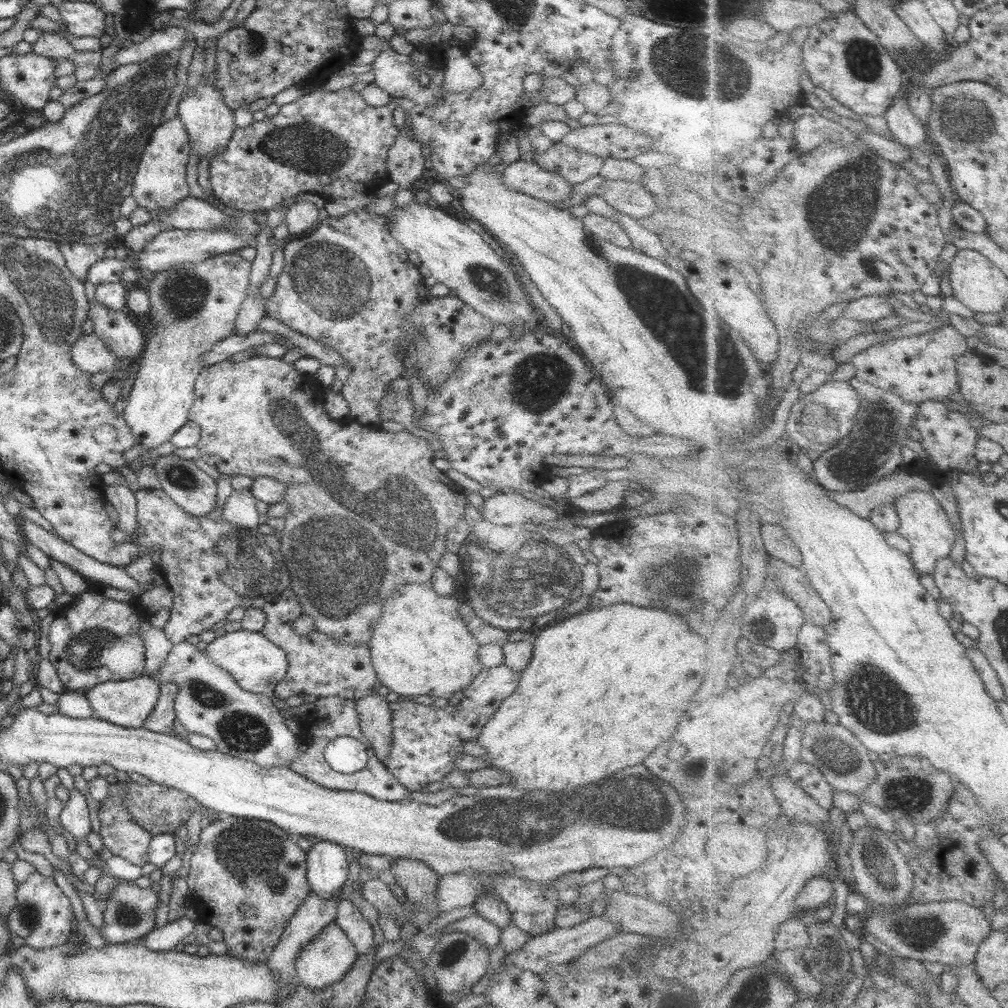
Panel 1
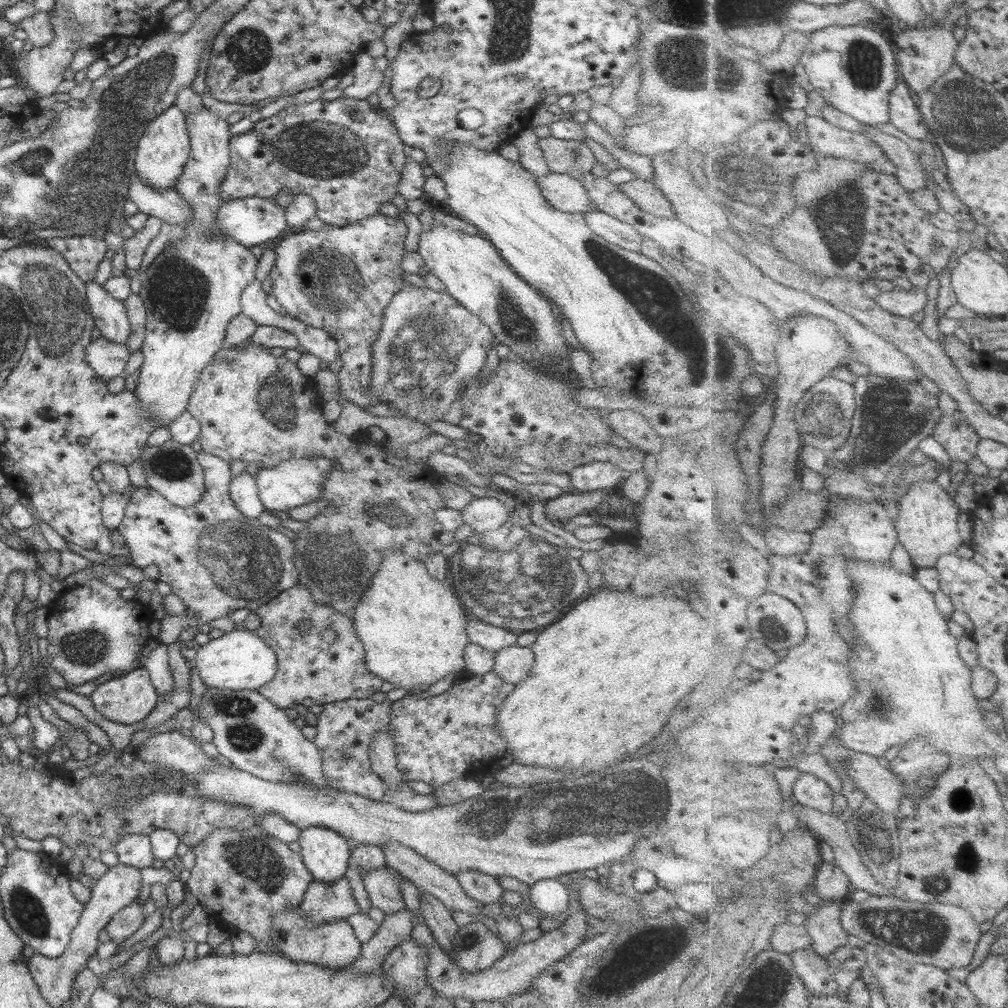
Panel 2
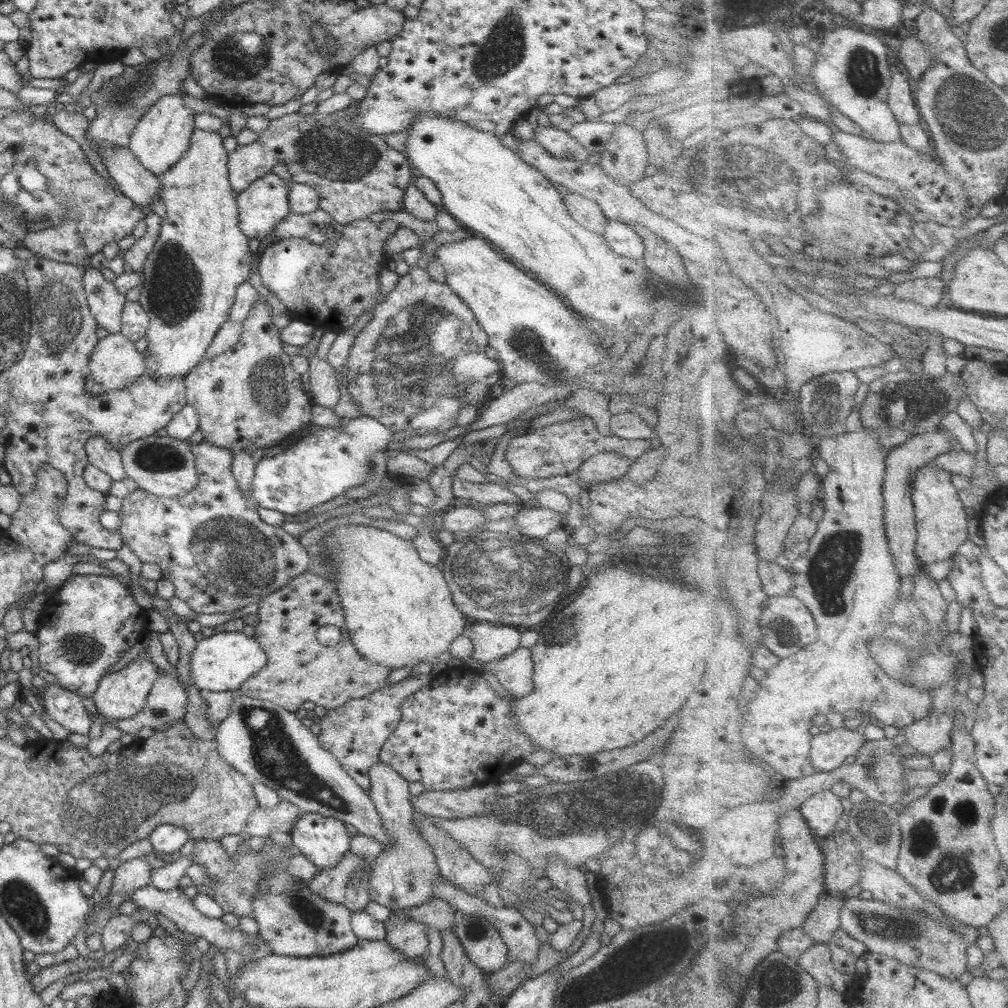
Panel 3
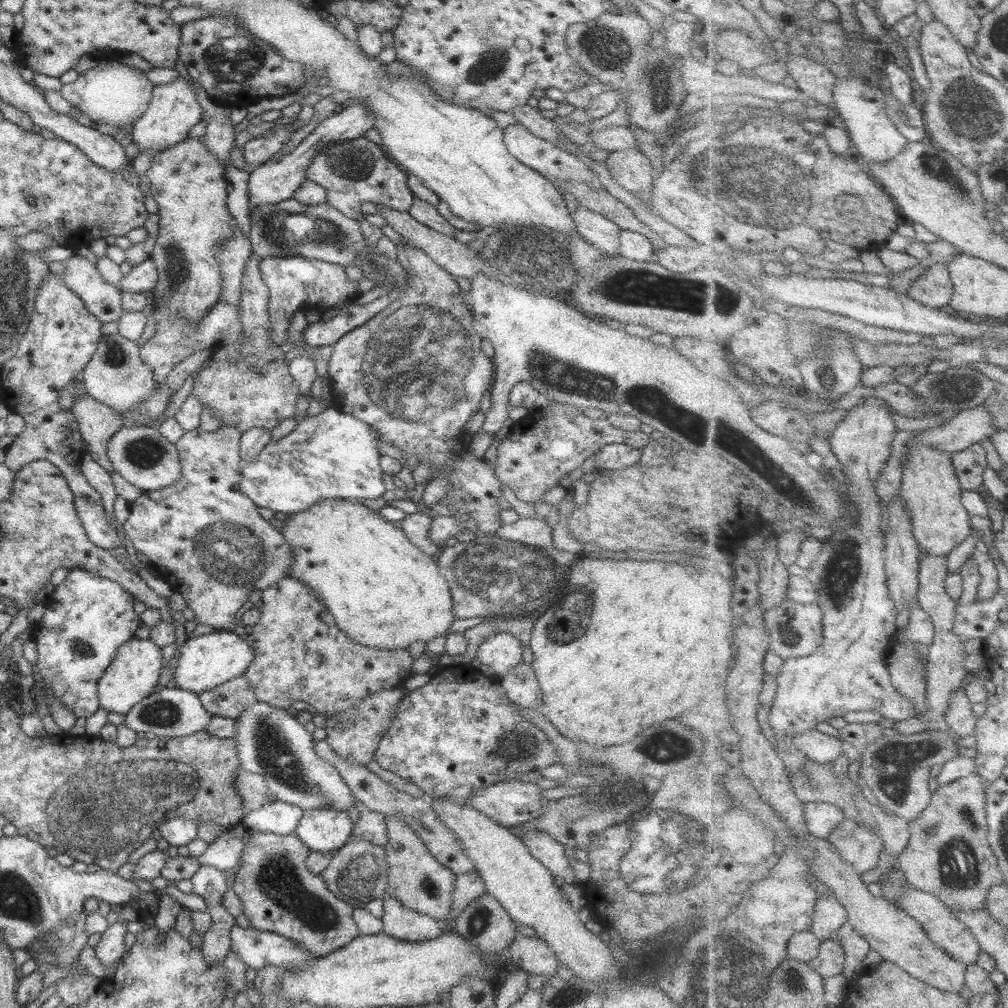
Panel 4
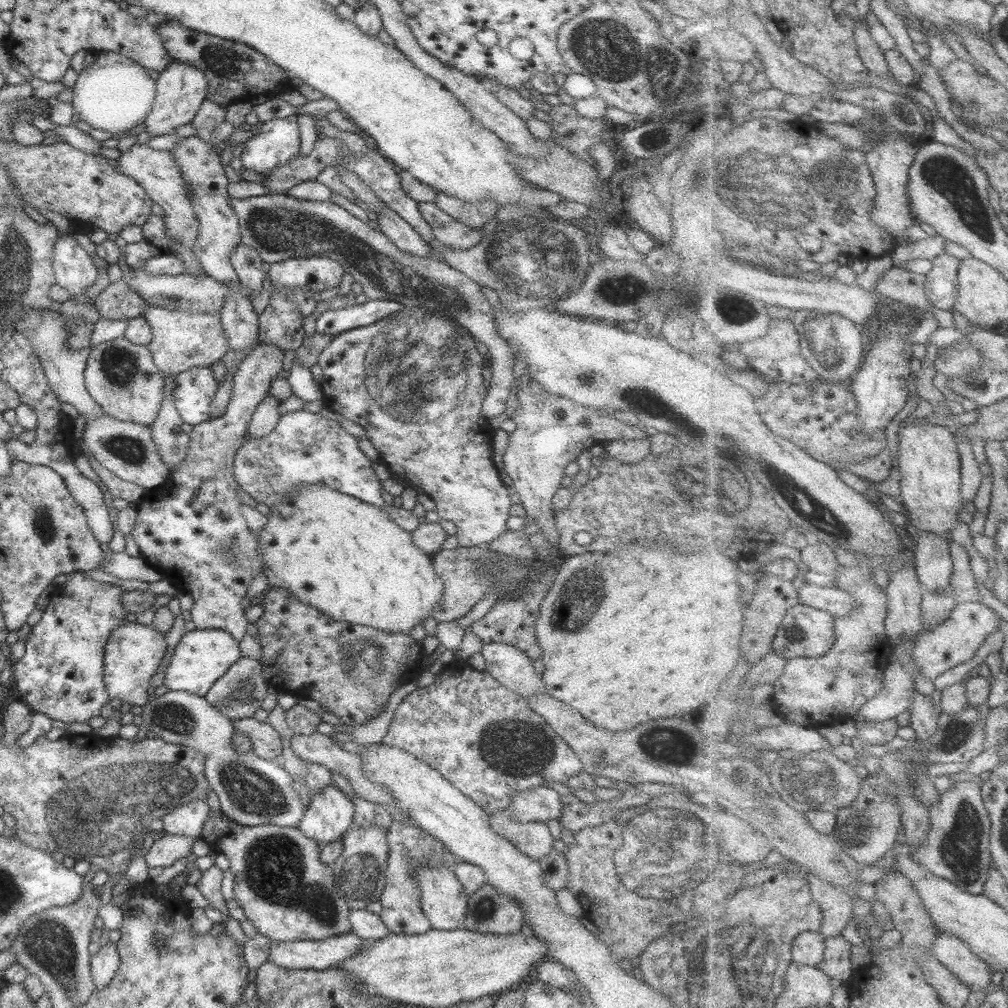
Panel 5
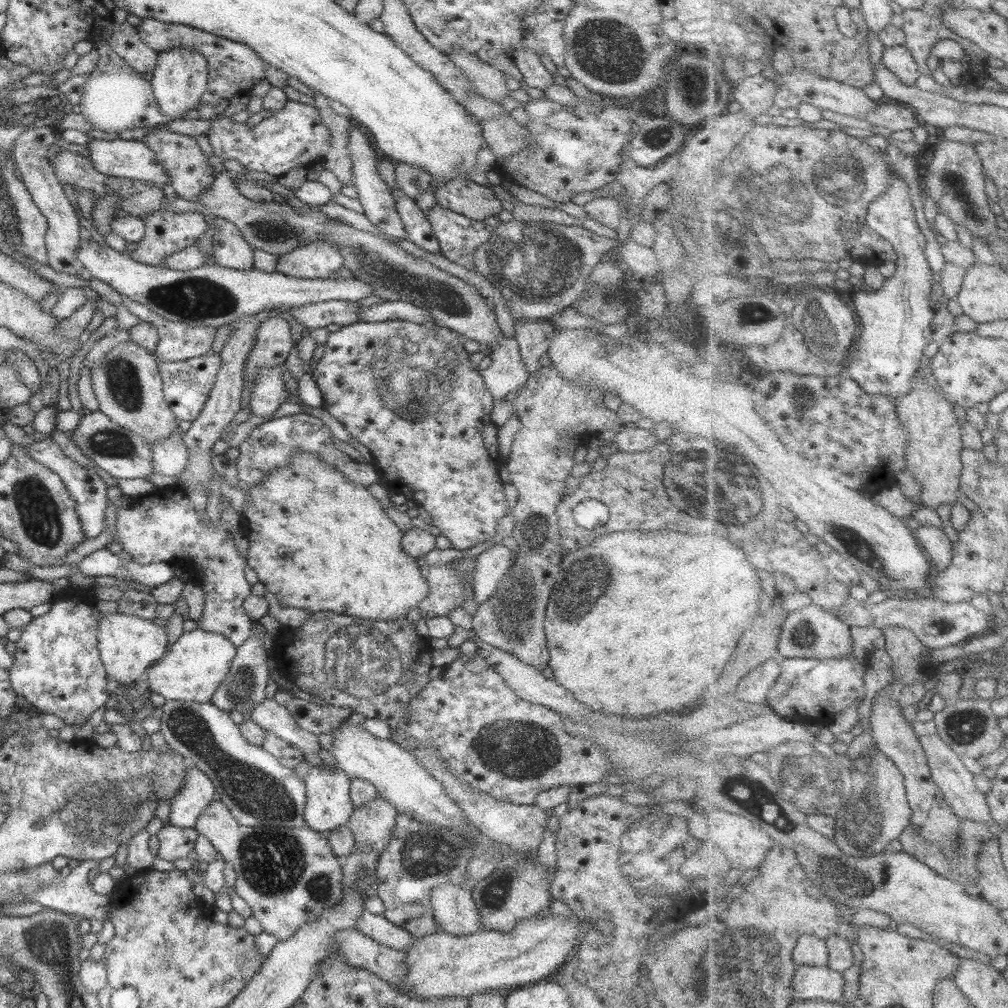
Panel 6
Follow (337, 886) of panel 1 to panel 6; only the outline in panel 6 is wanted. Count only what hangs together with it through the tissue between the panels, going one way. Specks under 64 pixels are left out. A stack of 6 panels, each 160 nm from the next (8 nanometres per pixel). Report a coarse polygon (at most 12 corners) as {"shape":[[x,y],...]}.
{"shape":[[320,763],[303,781],[307,827],[327,835],[355,807],[351,778]]}

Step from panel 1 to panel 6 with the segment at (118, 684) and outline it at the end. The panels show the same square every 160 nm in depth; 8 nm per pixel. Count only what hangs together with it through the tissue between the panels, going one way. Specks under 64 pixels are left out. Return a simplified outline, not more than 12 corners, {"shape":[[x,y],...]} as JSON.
{"shape":[[103,601],[98,649],[107,676],[142,685],[168,651],[164,627]]}

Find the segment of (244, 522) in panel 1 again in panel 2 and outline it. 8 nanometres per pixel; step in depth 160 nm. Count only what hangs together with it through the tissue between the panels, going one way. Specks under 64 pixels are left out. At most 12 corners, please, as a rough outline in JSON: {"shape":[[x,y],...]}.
{"shape":[[250,473],[234,475],[230,498],[250,519],[265,511],[256,479]]}

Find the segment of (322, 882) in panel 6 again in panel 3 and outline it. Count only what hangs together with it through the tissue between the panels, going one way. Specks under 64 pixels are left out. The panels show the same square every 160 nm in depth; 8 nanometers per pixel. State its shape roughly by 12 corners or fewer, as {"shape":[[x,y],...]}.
{"shape":[[268,841],[252,915],[273,954],[328,956],[359,941],[353,912],[286,872]]}

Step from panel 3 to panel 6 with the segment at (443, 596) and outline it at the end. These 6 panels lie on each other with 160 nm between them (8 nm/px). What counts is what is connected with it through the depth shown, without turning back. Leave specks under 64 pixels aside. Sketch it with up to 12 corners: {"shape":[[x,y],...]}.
{"shape":[[314,453],[249,487],[246,564],[286,608],[406,617],[421,561]]}

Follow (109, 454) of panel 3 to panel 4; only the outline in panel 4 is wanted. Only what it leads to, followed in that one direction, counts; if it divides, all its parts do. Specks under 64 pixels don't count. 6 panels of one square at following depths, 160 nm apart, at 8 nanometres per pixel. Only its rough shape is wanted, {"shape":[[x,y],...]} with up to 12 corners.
{"shape":[[78,396],[75,416],[93,460],[114,471],[108,440],[126,420],[112,408]]}

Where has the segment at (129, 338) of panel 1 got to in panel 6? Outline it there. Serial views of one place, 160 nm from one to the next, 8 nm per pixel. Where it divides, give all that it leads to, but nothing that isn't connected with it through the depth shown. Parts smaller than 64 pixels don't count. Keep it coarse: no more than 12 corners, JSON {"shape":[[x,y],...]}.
{"shape":[[53,126],[28,129],[12,153],[47,220],[48,264],[78,276],[79,216],[54,174]]}

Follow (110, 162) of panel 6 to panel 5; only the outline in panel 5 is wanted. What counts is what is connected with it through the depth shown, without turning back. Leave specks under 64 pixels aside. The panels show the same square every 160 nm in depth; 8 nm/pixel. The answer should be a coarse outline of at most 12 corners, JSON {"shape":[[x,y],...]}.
{"shape":[[135,143],[118,171],[165,214],[168,253],[207,275],[192,252],[197,214],[171,151]]}

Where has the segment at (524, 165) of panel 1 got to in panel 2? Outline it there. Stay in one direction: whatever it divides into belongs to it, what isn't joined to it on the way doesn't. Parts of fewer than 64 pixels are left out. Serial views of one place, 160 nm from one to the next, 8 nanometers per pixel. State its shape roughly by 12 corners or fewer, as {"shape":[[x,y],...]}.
{"shape":[[566,174],[536,178],[544,198],[560,212],[586,215],[591,199]]}

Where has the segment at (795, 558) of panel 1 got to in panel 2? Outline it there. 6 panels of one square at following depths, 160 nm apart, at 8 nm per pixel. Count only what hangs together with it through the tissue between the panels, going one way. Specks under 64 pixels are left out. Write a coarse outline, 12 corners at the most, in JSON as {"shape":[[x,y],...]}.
{"shape":[[776,526],[765,532],[775,554],[806,553],[813,545],[809,533]]}

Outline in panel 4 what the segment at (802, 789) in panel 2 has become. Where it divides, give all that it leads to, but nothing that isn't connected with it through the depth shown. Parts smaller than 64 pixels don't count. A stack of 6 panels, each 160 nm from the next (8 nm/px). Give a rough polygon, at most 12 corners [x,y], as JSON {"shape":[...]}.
{"shape":[[805,803],[810,832],[829,839],[848,818],[838,806]]}

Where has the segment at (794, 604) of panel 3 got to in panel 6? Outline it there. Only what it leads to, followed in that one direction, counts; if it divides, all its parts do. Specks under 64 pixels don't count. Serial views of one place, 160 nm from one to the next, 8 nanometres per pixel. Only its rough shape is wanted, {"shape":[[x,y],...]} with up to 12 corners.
{"shape":[[812,602],[783,624],[785,659],[848,659],[852,627]]}

